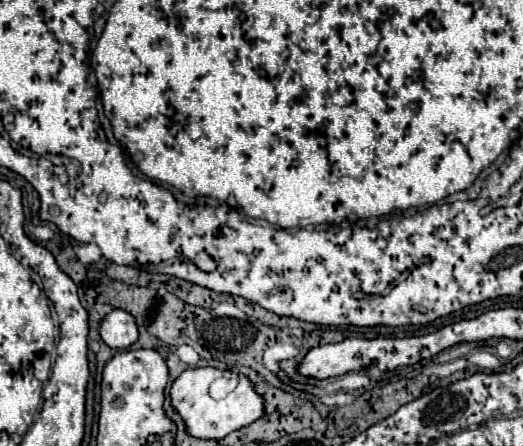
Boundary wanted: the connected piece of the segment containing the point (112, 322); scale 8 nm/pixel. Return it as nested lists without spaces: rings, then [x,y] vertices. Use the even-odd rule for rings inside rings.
[[[112,310],[100,322],[100,336],[106,346],[124,350],[138,340],[138,328],[134,318],[124,310]]]

